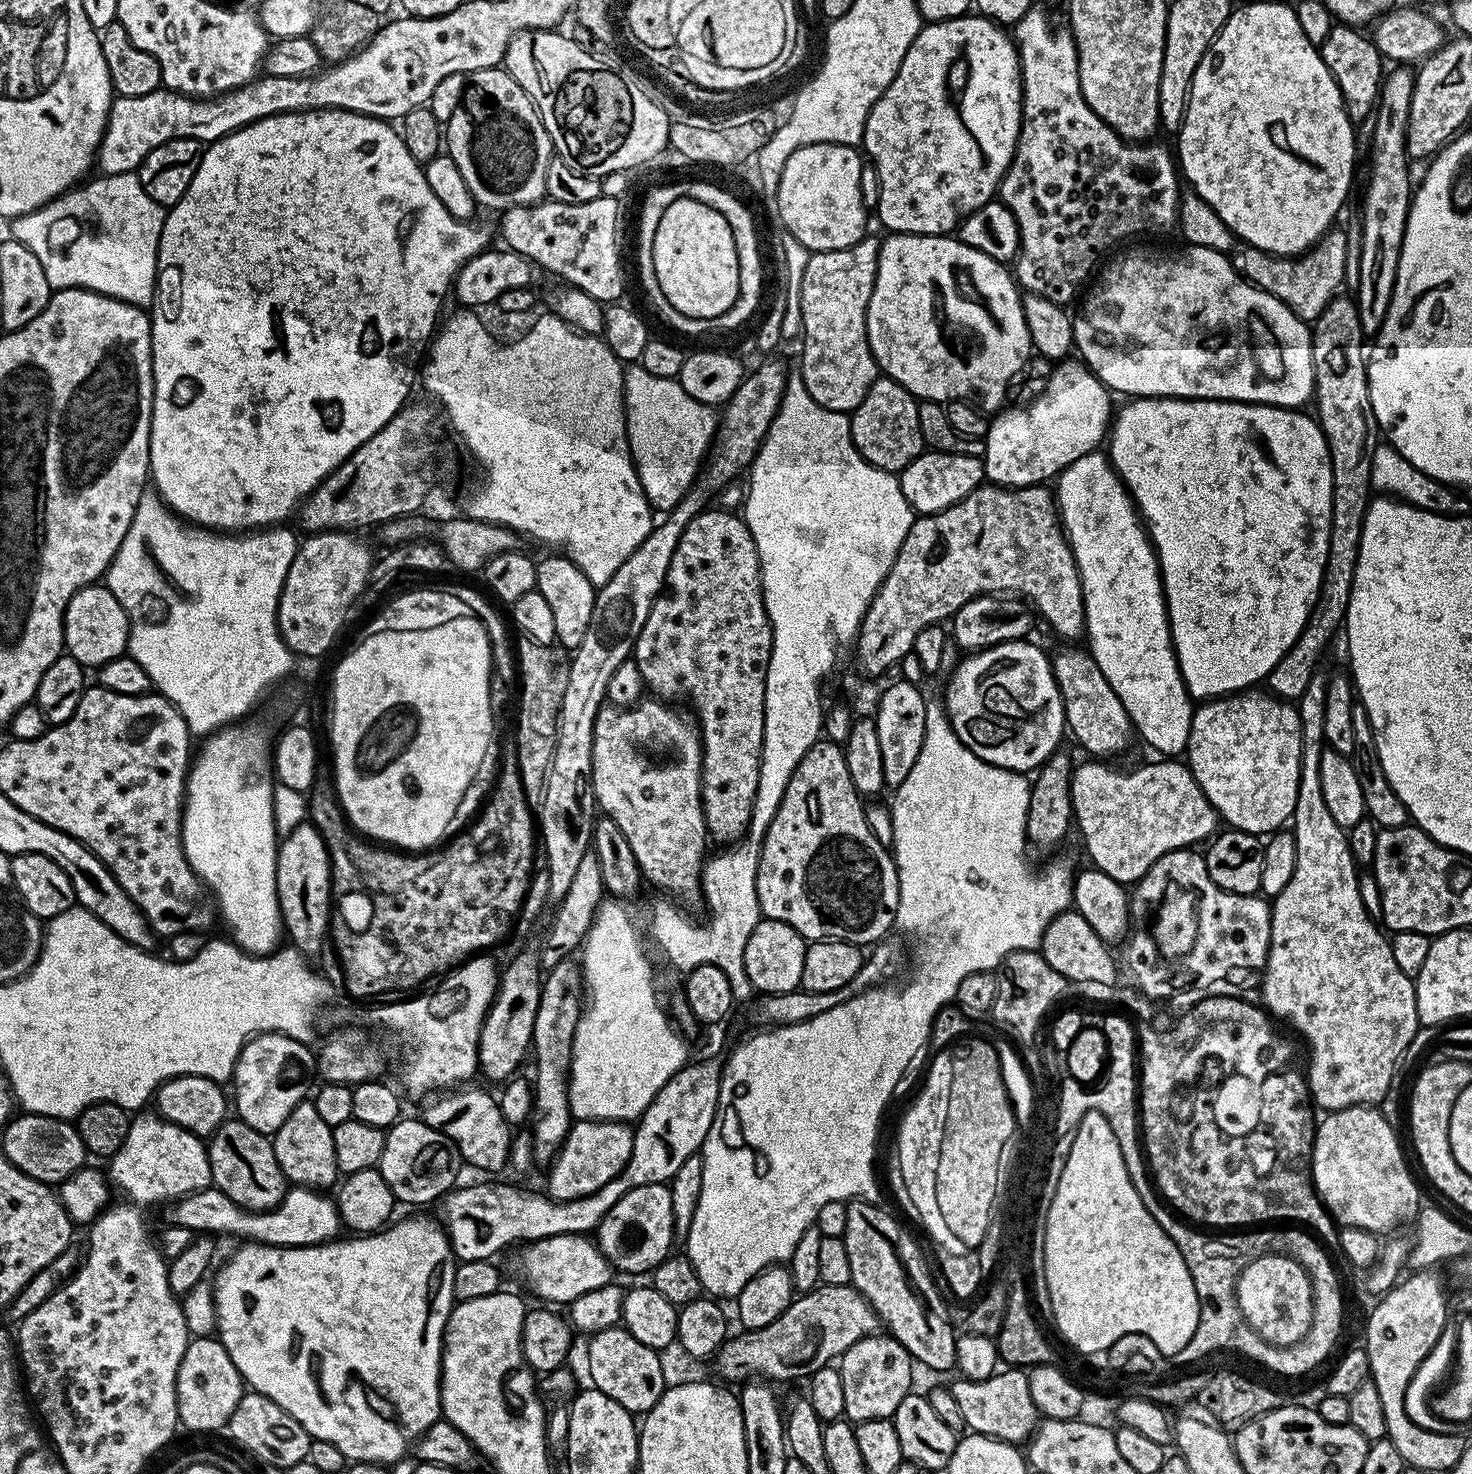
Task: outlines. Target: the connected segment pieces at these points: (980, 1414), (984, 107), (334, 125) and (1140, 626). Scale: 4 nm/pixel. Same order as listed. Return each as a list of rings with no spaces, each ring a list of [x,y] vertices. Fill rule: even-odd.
[[[1005,1367],[985,1380],[956,1378],[950,1384],[954,1401],[962,1410],[967,1427],[978,1436],[993,1436],[1007,1444],[1023,1445],[1038,1427],[1038,1413],[1034,1398],[1030,1398],[1027,1371],[1019,1367]],[[1005,1371],[1005,1372],[1004,1372]]]
[[[965,14],[965,15],[962,15],[962,16],[955,16],[955,18],[953,18],[953,20],[938,20],[938,21],[935,21],[935,22],[928,22],[928,23],[925,23],[925,24],[924,24],[924,25],[923,25],[923,27],[921,27],[921,30],[920,30],[920,33],[918,33],[918,34],[917,34],[917,36],[916,36],[916,37],[915,37],[915,38],[914,38],[914,42],[910,42],[910,50],[906,50],[906,58],[902,58],[902,66],[898,66],[898,74],[894,74],[894,82],[890,82],[890,86],[889,86],[889,87],[888,87],[888,88],[887,88],[887,89],[886,89],[886,90],[885,90],[885,92],[884,92],[884,93],[883,93],[883,94],[882,94],[882,98],[878,98],[878,102],[874,102],[874,106],[873,106],[873,107],[872,107],[872,109],[871,109],[871,110],[870,110],[870,114],[869,114],[869,115],[868,115],[868,117],[867,117],[867,118],[866,118],[866,126],[865,126],[865,127],[864,127],[864,138],[863,138],[863,141],[862,141],[862,148],[863,148],[863,151],[864,151],[864,152],[865,152],[865,153],[866,153],[866,156],[867,156],[867,152],[866,152],[866,151],[868,151],[868,156],[869,156],[869,158],[870,158],[870,159],[872,159],[872,160],[869,160],[869,161],[870,161],[870,164],[871,164],[871,167],[873,167],[873,168],[875,168],[875,170],[876,170],[876,173],[877,173],[877,174],[878,174],[878,178],[879,178],[879,179],[880,179],[880,197],[879,197],[879,198],[878,198],[878,202],[877,202],[877,203],[876,203],[876,206],[875,206],[875,209],[874,209],[874,212],[875,212],[875,215],[876,215],[876,214],[878,214],[878,215],[880,215],[880,220],[881,220],[881,222],[882,222],[882,223],[884,223],[884,224],[885,224],[885,226],[886,226],[886,227],[888,227],[888,229],[887,229],[887,231],[888,231],[888,232],[889,232],[889,233],[892,233],[892,234],[899,234],[899,233],[902,233],[902,232],[908,232],[908,233],[910,233],[910,234],[911,234],[911,235],[912,235],[912,236],[946,236],[946,235],[949,235],[949,234],[952,234],[952,233],[955,233],[955,232],[956,232],[956,231],[957,231],[957,228],[958,228],[958,225],[959,225],[959,223],[960,223],[960,221],[961,221],[961,219],[962,219],[962,218],[963,218],[963,217],[965,217],[965,216],[968,216],[968,215],[969,215],[969,214],[970,214],[970,213],[971,213],[971,212],[973,212],[973,211],[974,211],[974,210],[978,210],[978,209],[979,209],[979,208],[981,208],[981,207],[982,207],[982,206],[986,206],[986,205],[987,205],[987,204],[991,204],[991,203],[993,203],[993,200],[994,200],[994,197],[995,197],[995,196],[996,196],[996,195],[997,195],[997,192],[998,192],[998,189],[999,189],[999,186],[1000,186],[1000,179],[1001,179],[1001,178],[1002,178],[1002,177],[1003,177],[1003,176],[1005,176],[1005,174],[1007,174],[1007,173],[1008,173],[1008,167],[1009,167],[1009,166],[1010,166],[1010,162],[1011,162],[1011,161],[1012,161],[1012,159],[1013,159],[1013,158],[1014,158],[1014,154],[1015,154],[1015,153],[1016,153],[1016,143],[1017,143],[1017,142],[1018,142],[1018,134],[1019,134],[1019,133],[1020,133],[1020,115],[1021,115],[1021,114],[1022,114],[1022,104],[1023,104],[1023,102],[1024,102],[1024,87],[1023,87],[1023,86],[1022,86],[1022,82],[1021,82],[1021,81],[1020,81],[1020,55],[1018,55],[1018,53],[1017,53],[1017,52],[1016,52],[1016,45],[1015,45],[1015,43],[1014,43],[1014,40],[1013,40],[1013,37],[1012,37],[1012,36],[1011,36],[1011,35],[1009,35],[1009,33],[1008,33],[1008,36],[1007,36],[1007,34],[1006,34],[1006,33],[1004,33],[1004,32],[1007,32],[1007,31],[1005,31],[1005,29],[1004,29],[1004,28],[1003,28],[1003,27],[1001,27],[1001,25],[999,25],[999,24],[997,24],[997,23],[995,23],[995,22],[993,22],[993,21],[991,21],[991,20],[989,20],[989,19],[988,19],[988,17],[986,17],[986,16],[982,16],[982,15],[979,15],[979,14]]]
[[[323,108],[317,112],[283,112],[270,118],[262,118],[258,122],[248,124],[224,136],[221,140],[213,140],[205,147],[204,157],[198,166],[198,174],[194,174],[194,182],[186,186],[186,194],[171,208],[167,209],[160,235],[160,249],[156,259],[156,294],[150,305],[150,319],[152,321],[152,425],[150,426],[150,462],[148,470],[151,483],[156,483],[155,491],[161,500],[180,517],[181,521],[192,526],[199,526],[204,530],[263,530],[269,526],[280,526],[285,523],[288,515],[295,513],[301,503],[337,466],[347,462],[378,430],[382,430],[396,413],[405,407],[409,399],[408,391],[412,383],[418,380],[418,365],[433,339],[438,328],[436,315],[444,304],[444,295],[449,295],[460,267],[470,258],[489,247],[488,232],[479,228],[476,222],[468,223],[450,214],[434,190],[430,190],[430,182],[426,182],[426,174],[420,165],[406,150],[406,142],[402,142],[399,131],[389,121],[379,120],[376,116],[363,116],[360,112],[347,112],[341,108]]]
[[[1100,450],[1078,458],[1070,467],[1065,468],[1055,481],[1054,495],[1058,505],[1058,519],[1063,527],[1065,536],[1068,537],[1068,544],[1072,547],[1072,553],[1080,571],[1080,581],[1084,591],[1084,626],[1086,629],[1086,641],[1088,640],[1088,644],[1086,643],[1087,651],[1094,658],[1098,670],[1102,670],[1102,674],[1106,674],[1106,682],[1110,682],[1114,694],[1118,694],[1126,714],[1133,722],[1139,739],[1141,736],[1154,751],[1160,752],[1156,754],[1159,754],[1161,757],[1179,757],[1188,746],[1194,701],[1188,695],[1188,687],[1184,685],[1184,679],[1176,661],[1176,652],[1172,649],[1172,631],[1168,625],[1168,608],[1164,605],[1164,583],[1160,580],[1160,562],[1156,559],[1156,549],[1152,547],[1152,541],[1145,525],[1142,523],[1142,517],[1132,497],[1129,496],[1127,488],[1124,487],[1123,480],[1120,479],[1116,469],[1112,467],[1109,457]]]

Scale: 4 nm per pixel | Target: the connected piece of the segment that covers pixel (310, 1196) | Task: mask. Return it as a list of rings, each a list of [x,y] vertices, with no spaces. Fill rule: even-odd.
[[[209,1186],[183,1196],[168,1210],[167,1219],[171,1223],[186,1226],[186,1230],[193,1234],[237,1236],[240,1242],[269,1244],[279,1248],[308,1248],[311,1244],[327,1244],[337,1239],[342,1232],[340,1211],[336,1209],[335,1199],[315,1188],[289,1187],[277,1208],[268,1212],[251,1212],[230,1202],[222,1190]]]

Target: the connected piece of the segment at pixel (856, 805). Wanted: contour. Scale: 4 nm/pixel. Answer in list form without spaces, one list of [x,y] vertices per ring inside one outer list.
[[[825,738],[821,739],[806,753],[800,765],[794,770],[794,774],[784,791],[782,802],[778,806],[778,810],[768,827],[768,832],[764,836],[764,847],[760,849],[760,865],[756,871],[756,893],[758,894],[761,913],[767,919],[786,922],[808,942],[814,940],[845,940],[851,944],[872,946],[883,941],[887,937],[884,935],[888,931],[893,931],[896,923],[896,911],[898,910],[898,898],[900,897],[896,861],[893,860],[893,853],[881,842],[878,842],[874,830],[867,824],[865,805],[862,803],[862,796],[857,792],[854,782],[851,781],[850,771],[847,769],[845,760],[845,749],[841,745],[833,744]]]

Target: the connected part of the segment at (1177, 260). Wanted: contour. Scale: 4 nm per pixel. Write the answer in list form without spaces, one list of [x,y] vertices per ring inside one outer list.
[[[1184,246],[1181,252],[1155,252],[1152,248],[1132,248],[1121,256],[1114,256],[1099,269],[1100,281],[1097,282],[1096,289],[1088,297],[1083,297],[1085,300],[1080,313],[1072,316],[1072,343],[1075,351],[1079,359],[1104,383],[1105,388],[1116,394],[1125,392],[1125,397],[1128,398],[1238,400],[1245,404],[1269,404],[1275,408],[1293,410],[1303,409],[1303,404],[1313,399],[1316,379],[1312,365],[1312,333],[1309,325],[1299,320],[1282,302],[1278,302],[1278,298],[1249,284],[1243,276],[1236,273],[1231,259],[1225,253],[1215,252],[1206,246]]]

